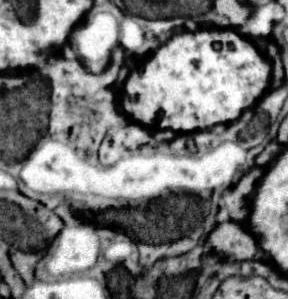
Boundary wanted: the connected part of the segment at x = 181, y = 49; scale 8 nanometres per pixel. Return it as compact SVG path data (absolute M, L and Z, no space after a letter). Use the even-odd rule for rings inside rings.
M200 28L196 32L180 32L170 42L164 42L126 78L122 108L150 130L208 130L216 124L238 120L246 108L264 96L270 80L272 64L250 38L234 30Z

